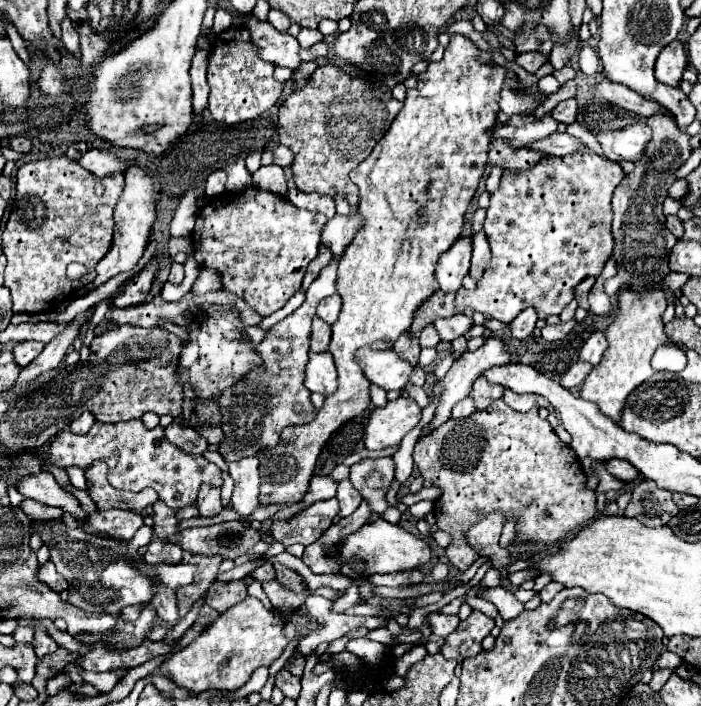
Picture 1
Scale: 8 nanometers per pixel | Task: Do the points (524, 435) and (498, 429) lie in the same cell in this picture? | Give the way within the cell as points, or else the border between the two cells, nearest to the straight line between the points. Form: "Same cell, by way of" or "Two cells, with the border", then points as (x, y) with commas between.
Same cell, by way of (511, 431)

